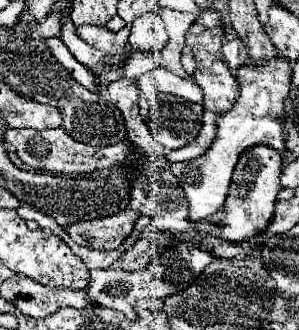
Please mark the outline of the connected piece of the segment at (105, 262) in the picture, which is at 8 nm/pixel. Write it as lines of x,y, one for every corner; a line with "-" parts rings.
68,239
68,245
72,247
74,253
78,253
78,257
82,257
82,261
90,269
106,269
118,259
118,249
114,249
114,251
92,251
92,249
76,245
72,239

